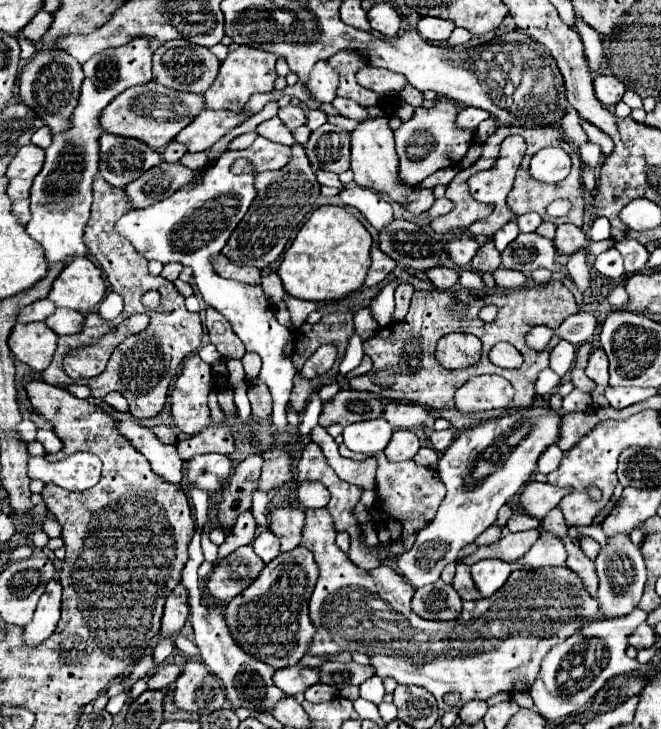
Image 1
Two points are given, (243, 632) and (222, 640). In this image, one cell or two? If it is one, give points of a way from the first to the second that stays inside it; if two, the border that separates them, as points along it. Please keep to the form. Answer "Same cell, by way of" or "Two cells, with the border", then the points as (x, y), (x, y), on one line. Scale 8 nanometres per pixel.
Two cells, with the border (225, 605), (226, 621), (236, 643), (247, 654), (253, 655), (258, 661), (263, 661), (277, 670)

